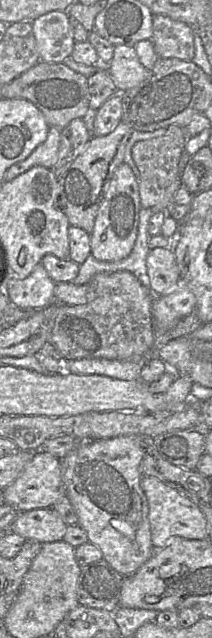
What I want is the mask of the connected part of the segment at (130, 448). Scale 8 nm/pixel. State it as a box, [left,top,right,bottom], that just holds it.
[60,436,154,577]

